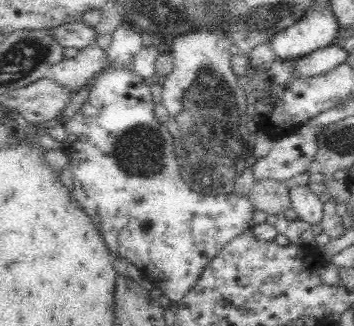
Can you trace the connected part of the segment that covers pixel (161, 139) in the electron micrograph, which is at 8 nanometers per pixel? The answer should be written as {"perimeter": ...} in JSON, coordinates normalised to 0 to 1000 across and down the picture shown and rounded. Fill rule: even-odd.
{"perimeter":[[[350,67],[333,80],[316,101],[316,129],[297,150],[299,206],[277,236],[263,248],[251,273],[249,298],[232,328],[201,368],[181,380],[184,423],[169,436],[169,454],[192,479],[195,512],[206,534],[206,607],[243,644],[254,672],[291,718],[288,733],[299,742],[302,761],[325,788],[350,788],[367,807],[387,816],[404,844],[412,844],[441,877],[444,899],[460,899],[486,936],[503,933],[514,914],[548,880],[576,831],[590,801],[599,801],[613,776],[661,727],[689,715],[695,702],[715,693],[715,660],[723,641],[701,610],[701,601],[669,595],[655,586],[641,595],[616,595],[573,604],[565,589],[542,580],[520,552],[523,534],[508,518],[508,503],[492,466],[492,417],[475,402],[466,377],[446,374],[435,344],[438,319],[429,313],[429,282],[424,282],[424,255],[404,255],[401,242],[379,233],[379,221],[362,209],[362,193],[381,175],[384,160],[404,141],[398,123],[398,95],[376,83],[367,71]]]}

